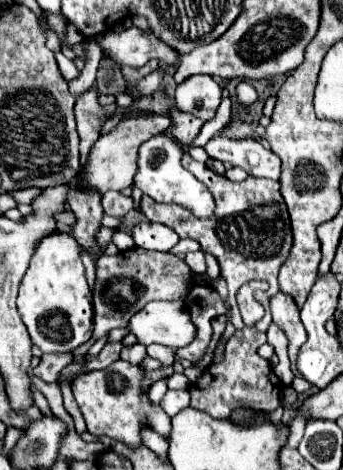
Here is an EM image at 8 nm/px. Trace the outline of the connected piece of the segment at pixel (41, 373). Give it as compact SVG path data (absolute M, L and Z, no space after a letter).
M73 353L43 355L41 363L33 369L33 373L37 377L41 377L43 381L51 383L51 381L57 381L57 377L61 375L61 369L65 369L65 365L69 365L69 361L73 361Z

